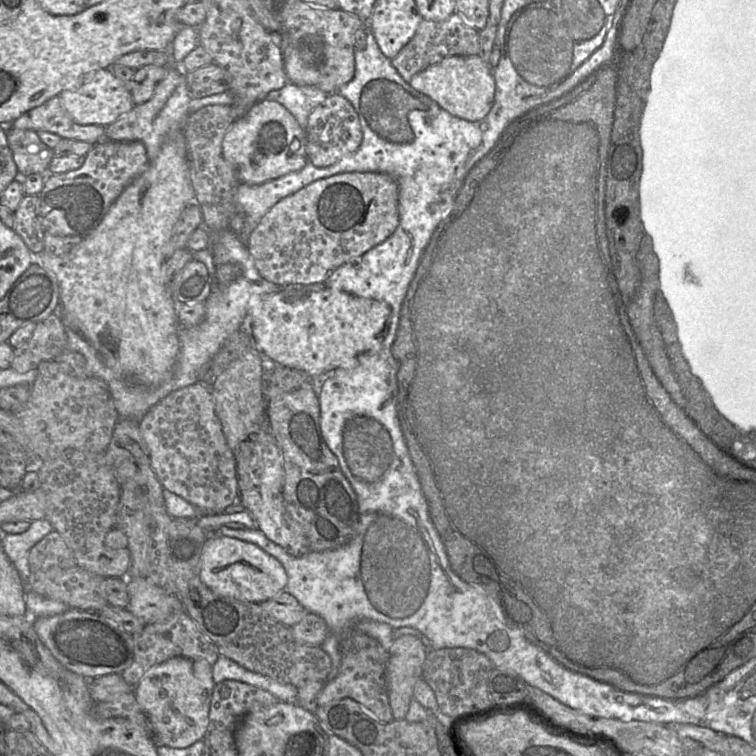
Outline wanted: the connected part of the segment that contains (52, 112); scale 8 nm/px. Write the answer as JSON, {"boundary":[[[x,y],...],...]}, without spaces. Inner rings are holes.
{"boundary":[[[59,96],[22,114],[6,128],[47,131],[62,139],[85,141],[94,145],[106,140],[104,126],[76,123],[66,112]]]}

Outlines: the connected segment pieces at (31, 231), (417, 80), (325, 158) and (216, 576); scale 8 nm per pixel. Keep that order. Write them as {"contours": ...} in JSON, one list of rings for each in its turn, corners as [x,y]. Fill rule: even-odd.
{"contours":[[[[25,195],[14,211],[13,230],[22,238],[31,252],[44,250],[45,230],[38,216],[39,198]]],[[[478,55],[447,57],[415,75],[409,83],[451,115],[467,121],[484,119],[495,99],[496,84],[493,68]]],[[[338,93],[330,94],[309,115],[305,129],[308,162],[316,167],[328,167],[344,156],[355,152],[361,145],[363,132],[359,116],[352,104]]],[[[216,532],[203,545],[200,578],[213,592],[245,602],[262,603],[285,591],[287,573],[274,556],[259,546]]]]}

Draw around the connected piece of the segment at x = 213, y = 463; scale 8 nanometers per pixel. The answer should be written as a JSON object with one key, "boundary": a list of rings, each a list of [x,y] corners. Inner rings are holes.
{"boundary":[[[196,383],[171,393],[143,416],[139,428],[149,451],[151,467],[164,491],[181,496],[207,514],[223,513],[238,501],[236,457],[227,444],[221,422],[216,415],[210,387]]]}

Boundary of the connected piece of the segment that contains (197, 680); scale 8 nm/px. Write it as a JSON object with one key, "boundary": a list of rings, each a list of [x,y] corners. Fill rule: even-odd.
{"boundary":[[[175,657],[152,666],[134,686],[135,698],[147,715],[158,746],[187,748],[203,740],[209,725],[211,696],[215,686],[212,665],[204,659]]]}

